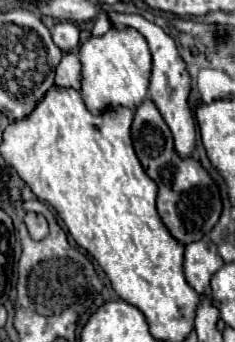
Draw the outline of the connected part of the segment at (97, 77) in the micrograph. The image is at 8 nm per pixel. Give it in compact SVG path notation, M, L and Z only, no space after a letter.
M111 27L101 37L87 37L79 45L81 61L81 99L85 107L97 115L109 107L129 107L135 109L141 99L147 99L149 77L151 77L151 51L145 37L131 27L117 29Z

